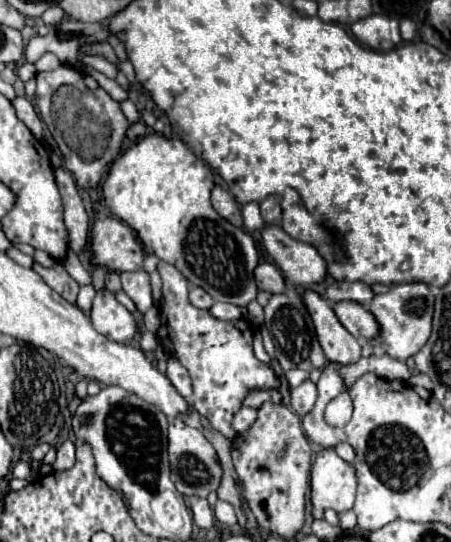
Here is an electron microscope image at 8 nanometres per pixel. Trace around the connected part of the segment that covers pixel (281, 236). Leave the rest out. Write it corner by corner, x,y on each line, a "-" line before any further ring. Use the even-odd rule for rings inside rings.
280,225
262,229
262,245
294,287
308,287
326,279
326,263
318,251
292,239

